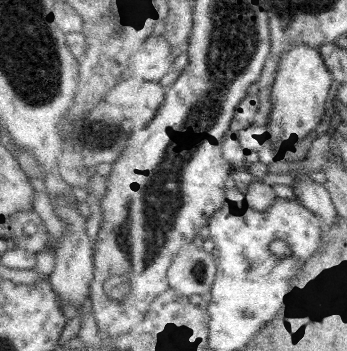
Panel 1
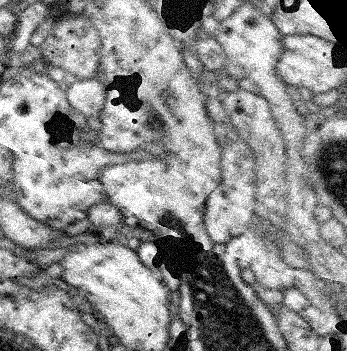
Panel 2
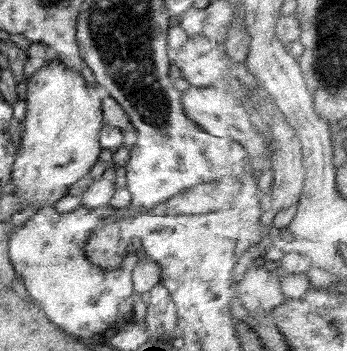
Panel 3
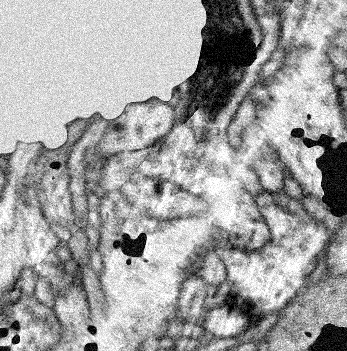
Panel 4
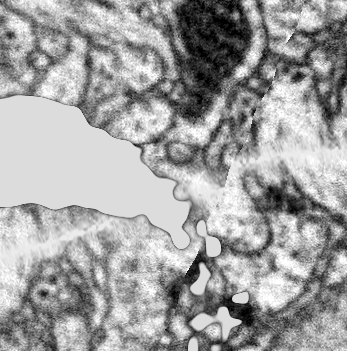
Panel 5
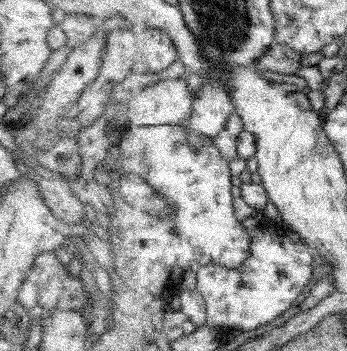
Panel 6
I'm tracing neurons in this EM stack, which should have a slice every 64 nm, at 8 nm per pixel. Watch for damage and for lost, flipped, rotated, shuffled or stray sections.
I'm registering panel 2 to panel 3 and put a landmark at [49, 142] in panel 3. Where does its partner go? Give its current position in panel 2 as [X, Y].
[110, 288]

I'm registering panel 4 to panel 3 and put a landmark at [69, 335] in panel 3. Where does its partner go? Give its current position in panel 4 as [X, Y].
[280, 310]

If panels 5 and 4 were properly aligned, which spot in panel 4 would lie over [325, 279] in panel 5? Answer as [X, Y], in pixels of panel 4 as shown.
[321, 276]

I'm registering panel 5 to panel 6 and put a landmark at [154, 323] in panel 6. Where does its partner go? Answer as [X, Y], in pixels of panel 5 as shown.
[156, 328]

